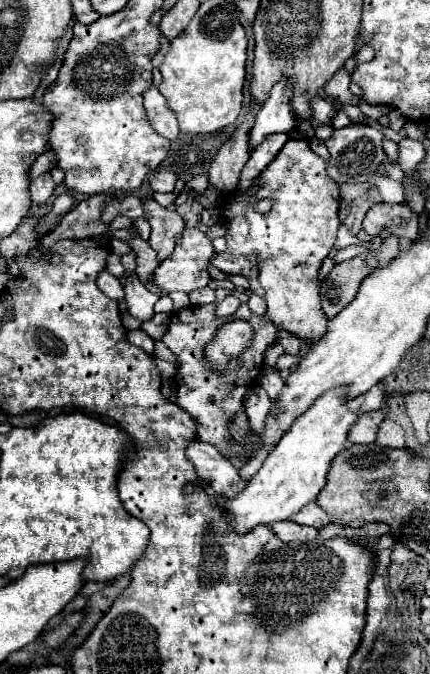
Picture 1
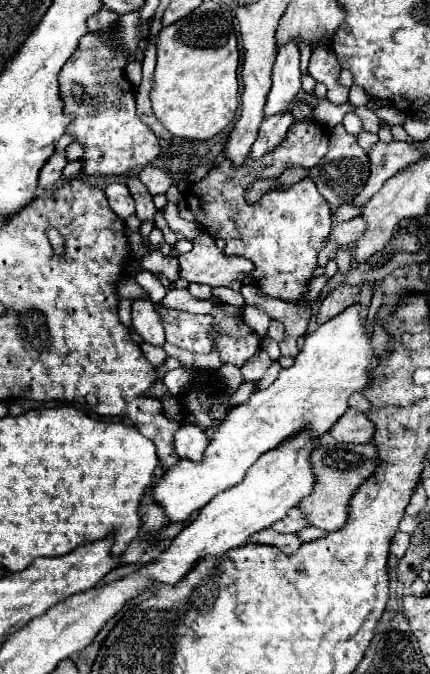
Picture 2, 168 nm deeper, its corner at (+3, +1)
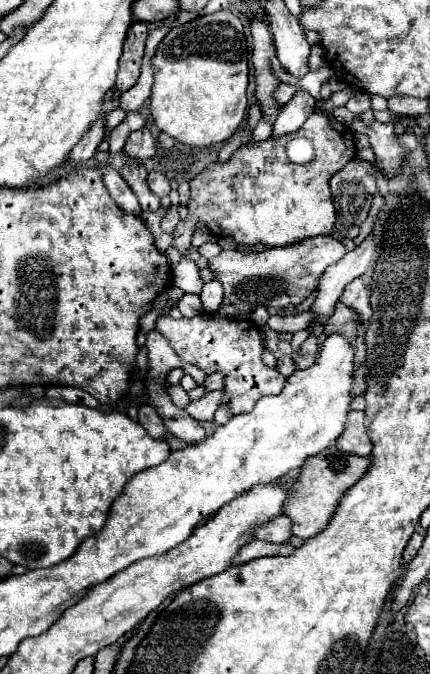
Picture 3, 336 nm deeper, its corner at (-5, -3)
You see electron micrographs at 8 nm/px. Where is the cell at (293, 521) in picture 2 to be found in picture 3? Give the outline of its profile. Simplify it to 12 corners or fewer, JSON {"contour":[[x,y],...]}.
{"contour":[[280,514],[258,528],[254,538],[266,542],[288,542],[292,520]]}

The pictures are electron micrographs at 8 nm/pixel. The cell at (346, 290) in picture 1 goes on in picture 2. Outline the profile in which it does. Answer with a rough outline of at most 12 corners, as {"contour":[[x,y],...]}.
{"contour":[[344,284],[320,304],[318,324],[354,306],[360,286]]}

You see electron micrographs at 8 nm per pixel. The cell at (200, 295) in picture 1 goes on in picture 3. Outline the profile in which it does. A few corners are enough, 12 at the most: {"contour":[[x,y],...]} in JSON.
{"contour":[[220,282],[204,284],[200,300],[214,312],[224,300]]}

